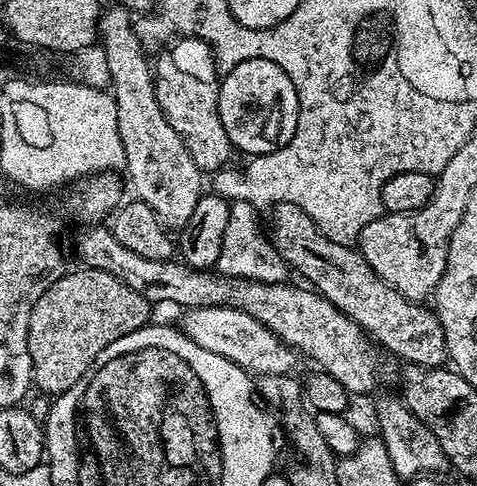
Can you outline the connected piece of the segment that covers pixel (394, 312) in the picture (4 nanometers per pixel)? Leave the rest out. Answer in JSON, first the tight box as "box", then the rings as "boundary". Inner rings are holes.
{"box":[269,202,448,368],"boundary":[[[278,202],[270,214],[269,237],[271,243],[287,262],[288,267],[294,273],[296,270],[304,278],[302,281],[308,287],[314,288],[322,298],[329,300],[341,312],[345,312],[345,316],[354,320],[363,329],[363,333],[378,343],[388,355],[390,355],[389,353],[396,354],[397,357],[404,358],[402,360],[404,363],[428,368],[442,367],[448,361],[445,328],[441,328],[441,320],[434,309],[427,307],[426,310],[426,305],[410,302],[405,296],[401,296],[401,292],[394,290],[389,283],[382,282],[373,272],[371,265],[363,259],[358,249],[329,240],[329,236],[322,234],[317,228],[317,224],[313,224],[311,217],[301,208],[297,208],[297,204]]]}

